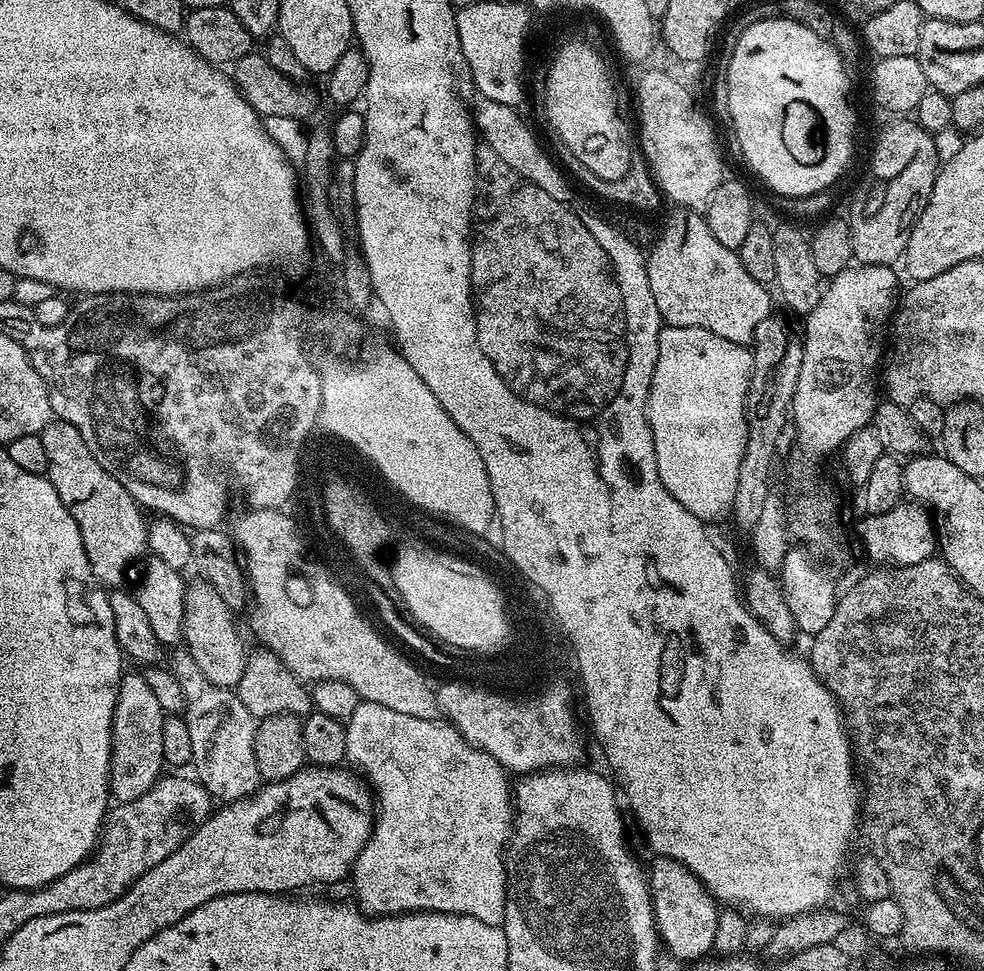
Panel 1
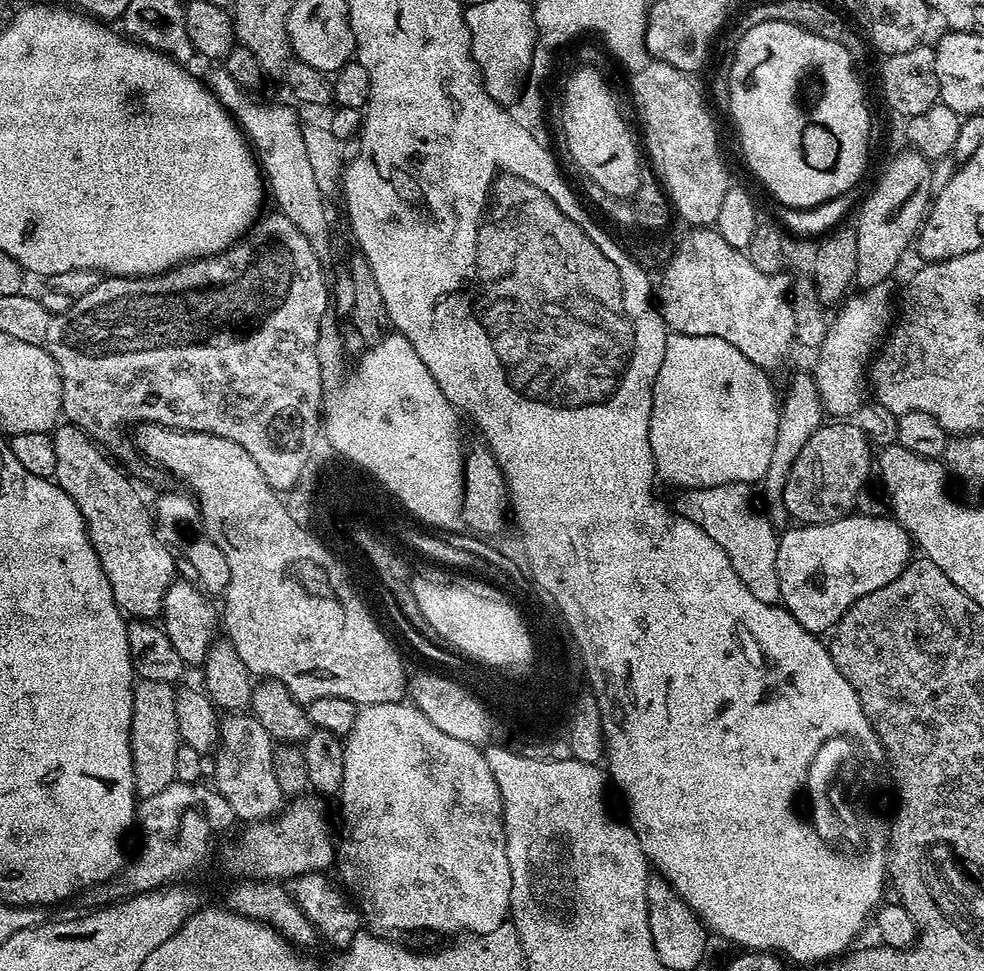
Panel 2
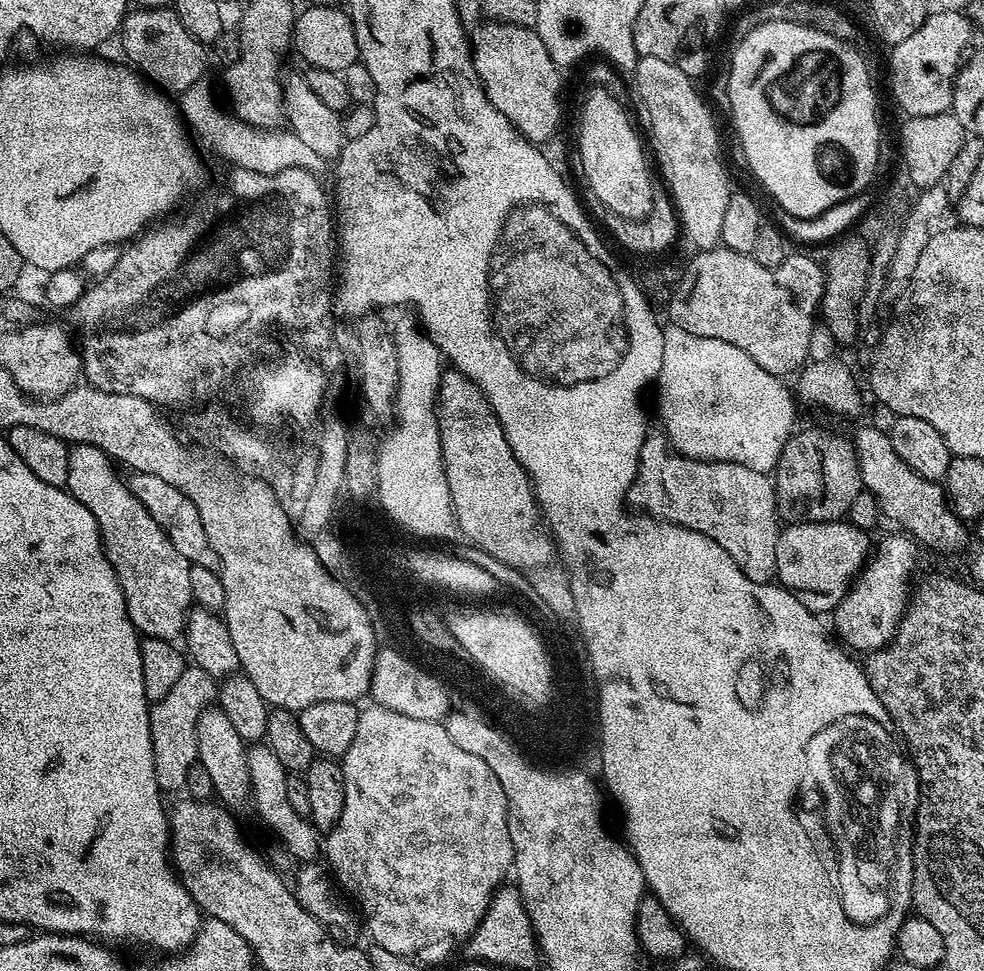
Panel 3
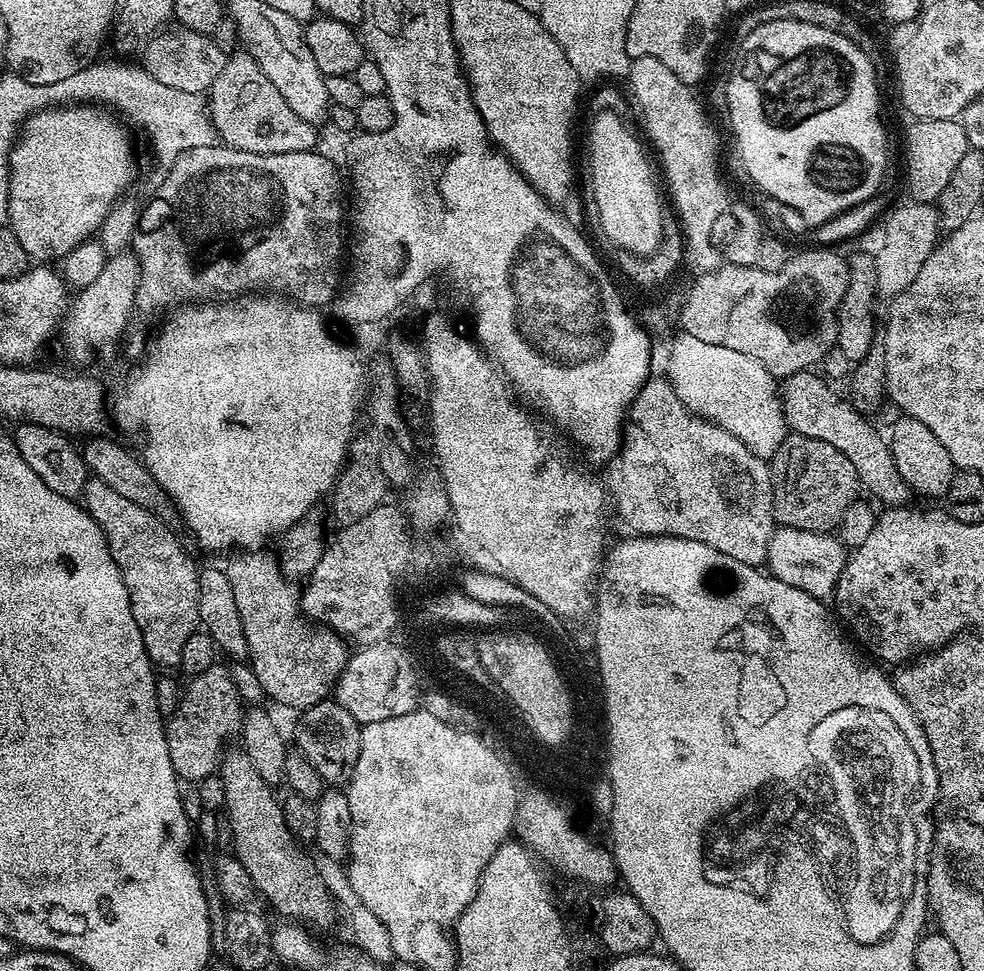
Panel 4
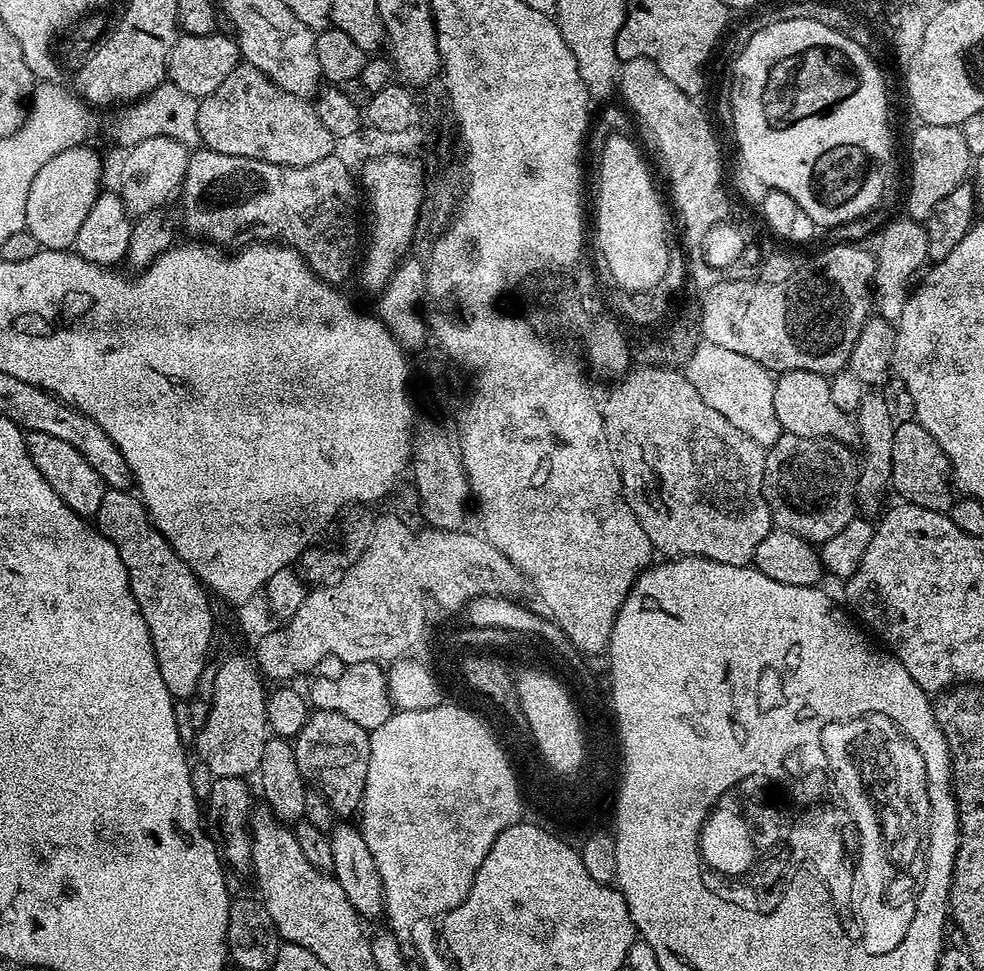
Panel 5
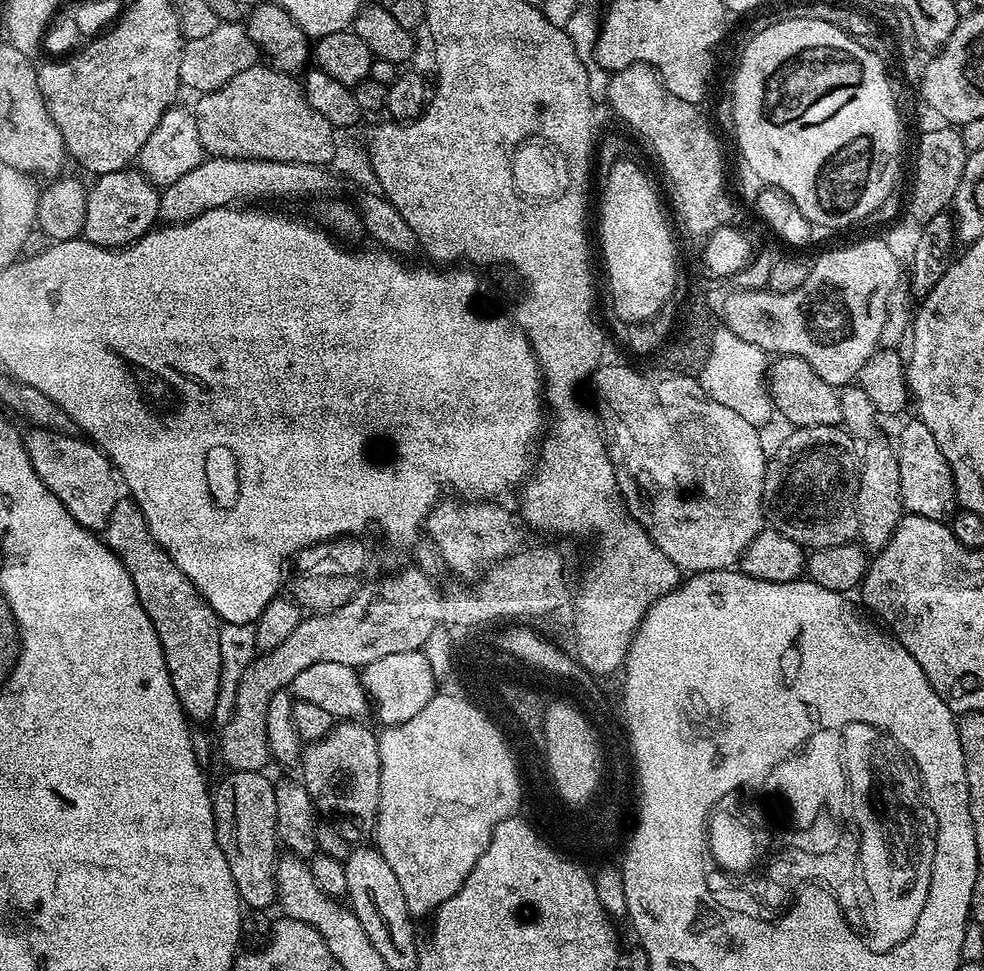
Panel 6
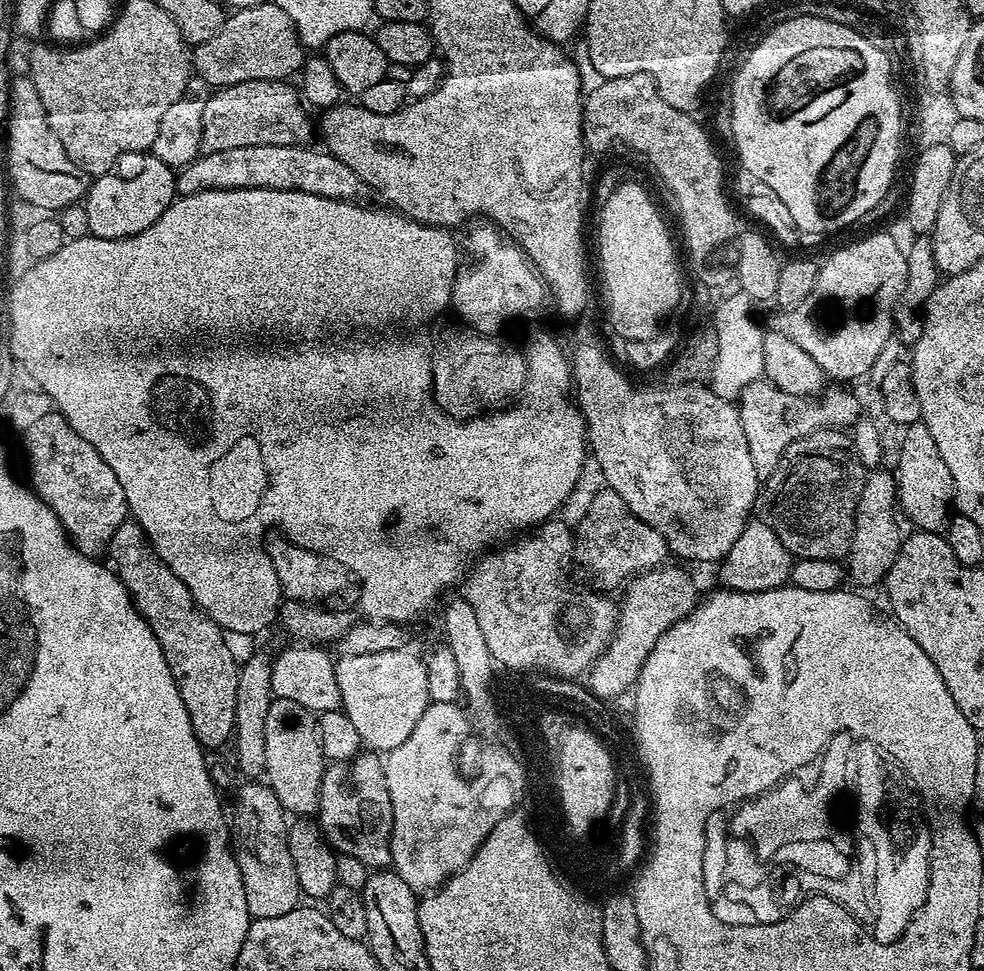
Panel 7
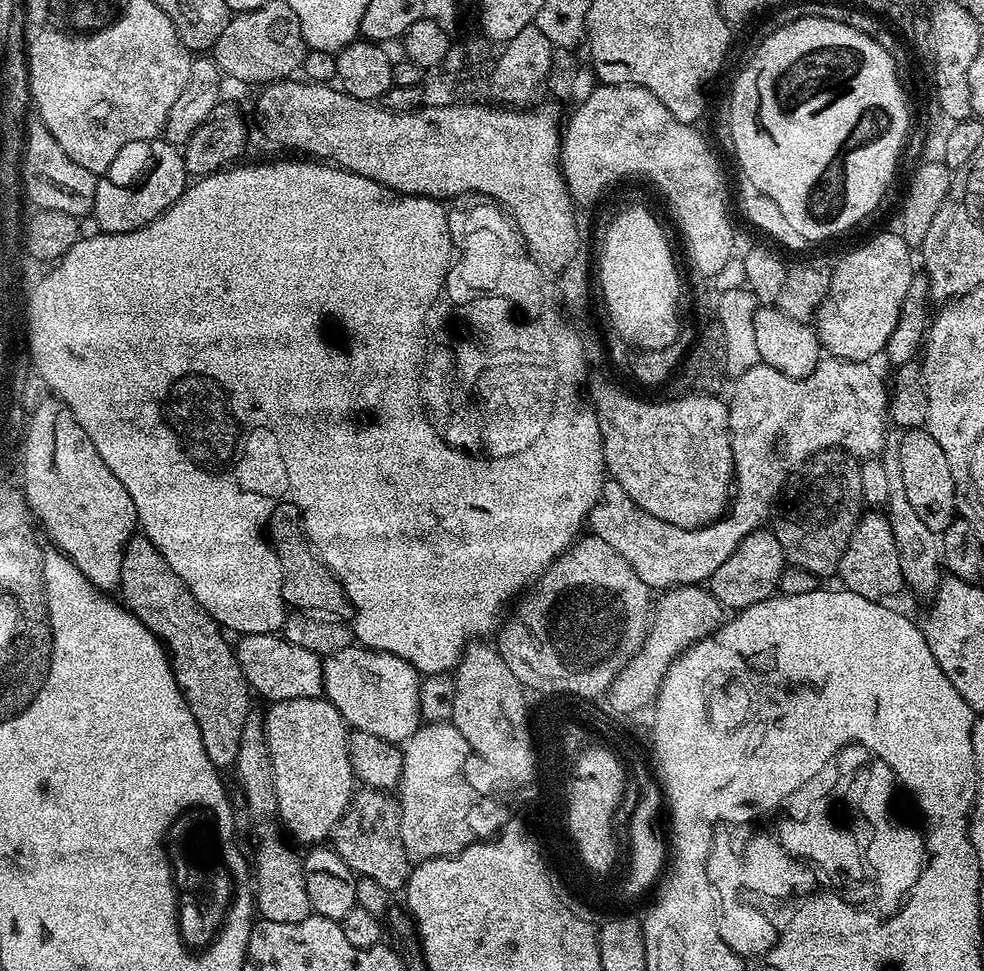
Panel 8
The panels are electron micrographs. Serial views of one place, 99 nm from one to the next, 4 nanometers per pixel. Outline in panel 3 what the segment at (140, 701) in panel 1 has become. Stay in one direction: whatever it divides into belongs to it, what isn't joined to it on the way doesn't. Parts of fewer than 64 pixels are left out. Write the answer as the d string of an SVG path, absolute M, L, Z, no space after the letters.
M195 666L185 667L182 678L174 682L166 698L155 701L150 708L150 742L154 746L154 772L161 793L176 792L185 787L187 774L198 761L196 727L200 713L217 699L218 684L206 670Z

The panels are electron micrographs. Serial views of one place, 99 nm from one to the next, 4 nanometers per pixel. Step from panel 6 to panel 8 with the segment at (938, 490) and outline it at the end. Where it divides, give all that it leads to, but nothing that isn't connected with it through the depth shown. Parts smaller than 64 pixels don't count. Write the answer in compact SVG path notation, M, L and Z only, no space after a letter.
M909 428L903 433L901 438L901 468L903 485L906 488L906 495L910 505L914 506L915 513L926 522L930 530L939 534L950 526L950 522L957 519L958 509L956 506L956 487L954 478L950 474L950 462L946 462L946 454L938 442L934 442L932 435L924 428Z

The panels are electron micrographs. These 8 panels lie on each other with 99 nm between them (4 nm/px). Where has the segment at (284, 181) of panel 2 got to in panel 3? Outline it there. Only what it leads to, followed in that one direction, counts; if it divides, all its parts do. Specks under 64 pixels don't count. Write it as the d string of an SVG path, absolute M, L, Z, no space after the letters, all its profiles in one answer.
M207 79L199 80L178 96L178 111L201 149L209 148L214 155L229 160L229 165L249 168L258 174L274 174L287 168L319 169L322 160L298 138L296 133L291 130L255 128L242 122L232 115L227 107L219 108L212 101L212 88L208 83Z

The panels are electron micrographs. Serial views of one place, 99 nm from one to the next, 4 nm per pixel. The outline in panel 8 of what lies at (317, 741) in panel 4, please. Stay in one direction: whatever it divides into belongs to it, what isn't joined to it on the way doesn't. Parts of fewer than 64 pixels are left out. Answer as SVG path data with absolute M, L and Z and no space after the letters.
M361 787L348 803L348 808L344 811L344 817L336 823L331 839L334 841L336 853L340 855L342 862L346 862L346 866L350 866L350 870L357 877L374 878L374 882L378 882L378 886L382 886L390 894L399 893L404 885L408 883L410 861L406 854L406 846L402 846L400 806L395 795L379 788Z

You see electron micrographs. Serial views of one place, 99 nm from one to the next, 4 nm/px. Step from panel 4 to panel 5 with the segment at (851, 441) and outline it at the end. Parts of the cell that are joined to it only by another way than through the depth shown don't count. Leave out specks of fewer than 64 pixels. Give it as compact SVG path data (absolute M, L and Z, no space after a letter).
M790 370L779 373L775 377L774 386L774 414L778 414L778 422L784 432L798 434L802 438L814 438L819 436L821 440L837 440L839 444L849 446L859 445L860 431L856 428L855 419L849 413L838 410L838 405L834 403L834 398L830 395L828 380L819 376L817 372L807 372L806 370Z

